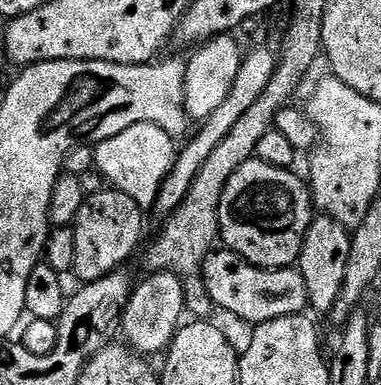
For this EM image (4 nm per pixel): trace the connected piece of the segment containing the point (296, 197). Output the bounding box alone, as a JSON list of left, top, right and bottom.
[219,158,314,268]

